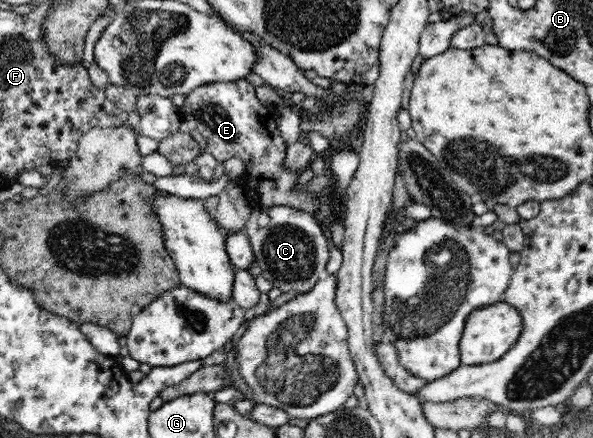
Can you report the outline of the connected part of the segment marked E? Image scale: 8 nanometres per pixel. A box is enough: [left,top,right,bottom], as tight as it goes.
[181,78,335,223]

